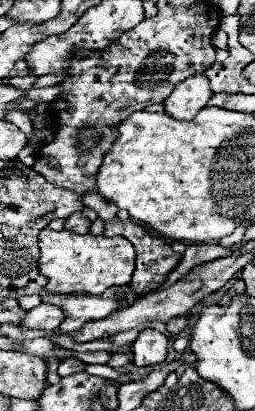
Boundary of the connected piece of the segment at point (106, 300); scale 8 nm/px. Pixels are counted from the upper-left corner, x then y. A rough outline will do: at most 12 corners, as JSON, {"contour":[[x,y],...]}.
{"contour":[[114,291],[100,295],[40,293],[42,303],[60,307],[66,319],[60,331],[82,325],[116,311]]}

